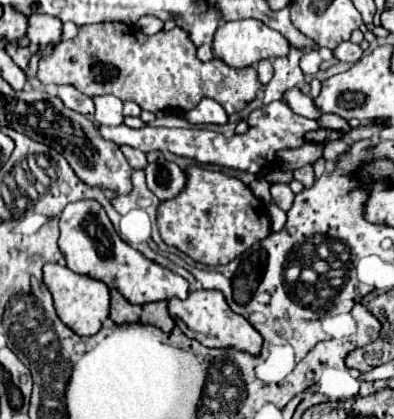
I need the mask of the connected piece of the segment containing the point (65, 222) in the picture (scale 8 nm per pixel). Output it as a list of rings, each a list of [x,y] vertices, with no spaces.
[[[79,200],[67,204],[59,218],[59,228],[59,248],[67,260],[67,266],[77,274],[93,276],[97,280],[103,280],[109,288],[117,288],[131,304],[169,300],[173,296],[181,300],[187,298],[189,282],[183,276],[145,258],[139,250],[123,242],[97,200]]]

